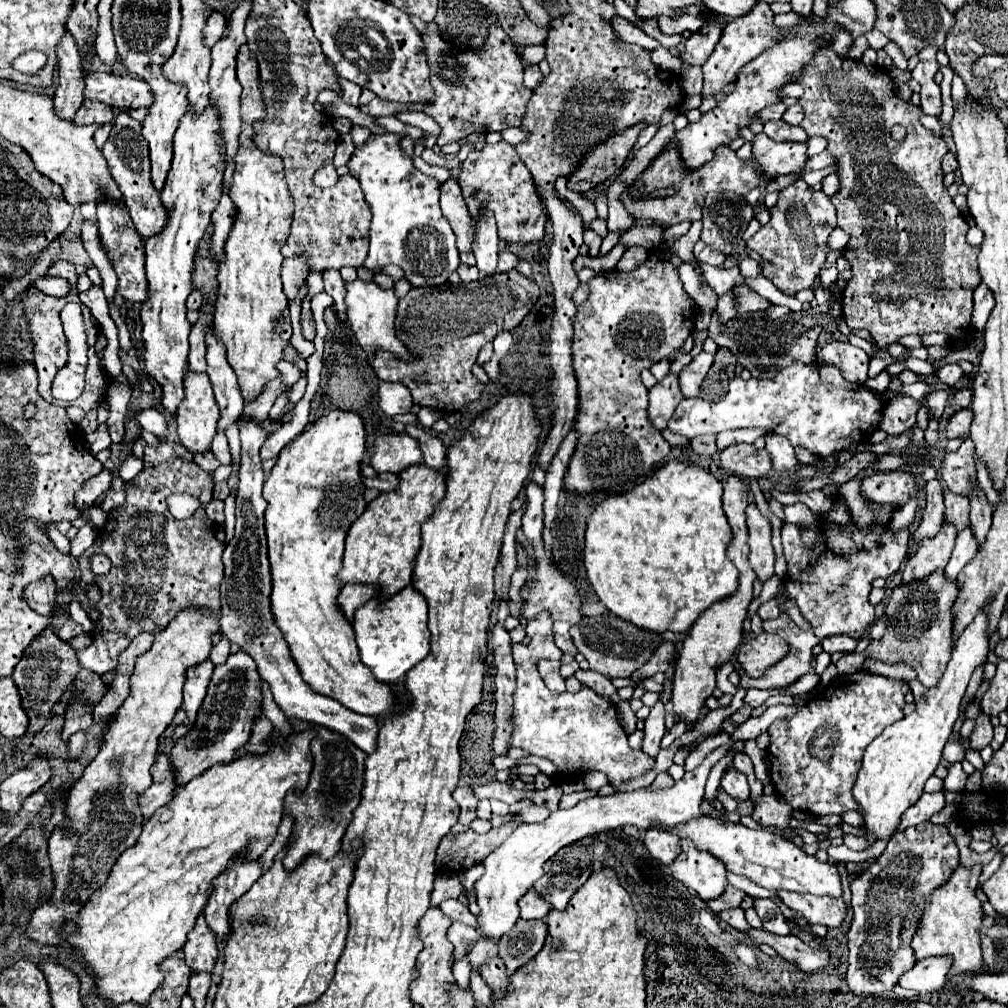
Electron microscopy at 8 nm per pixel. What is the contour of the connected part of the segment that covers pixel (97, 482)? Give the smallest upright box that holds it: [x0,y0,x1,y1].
[77,470,113,508]

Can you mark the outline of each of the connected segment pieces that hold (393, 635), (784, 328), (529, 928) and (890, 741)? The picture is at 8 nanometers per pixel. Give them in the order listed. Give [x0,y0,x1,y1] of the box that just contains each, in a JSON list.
[[353,586,429,682],[709,300,841,378],[499,918,547,974],[853,614,989,848]]

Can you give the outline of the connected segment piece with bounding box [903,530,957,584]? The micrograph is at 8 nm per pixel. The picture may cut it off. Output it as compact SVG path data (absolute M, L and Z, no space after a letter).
M939 530L935 538L921 542L917 554L905 564L903 584L925 580L929 574L943 570L951 558L955 536L953 530Z

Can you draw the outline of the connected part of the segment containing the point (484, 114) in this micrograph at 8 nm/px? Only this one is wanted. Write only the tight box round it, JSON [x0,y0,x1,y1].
[359,20,533,146]

